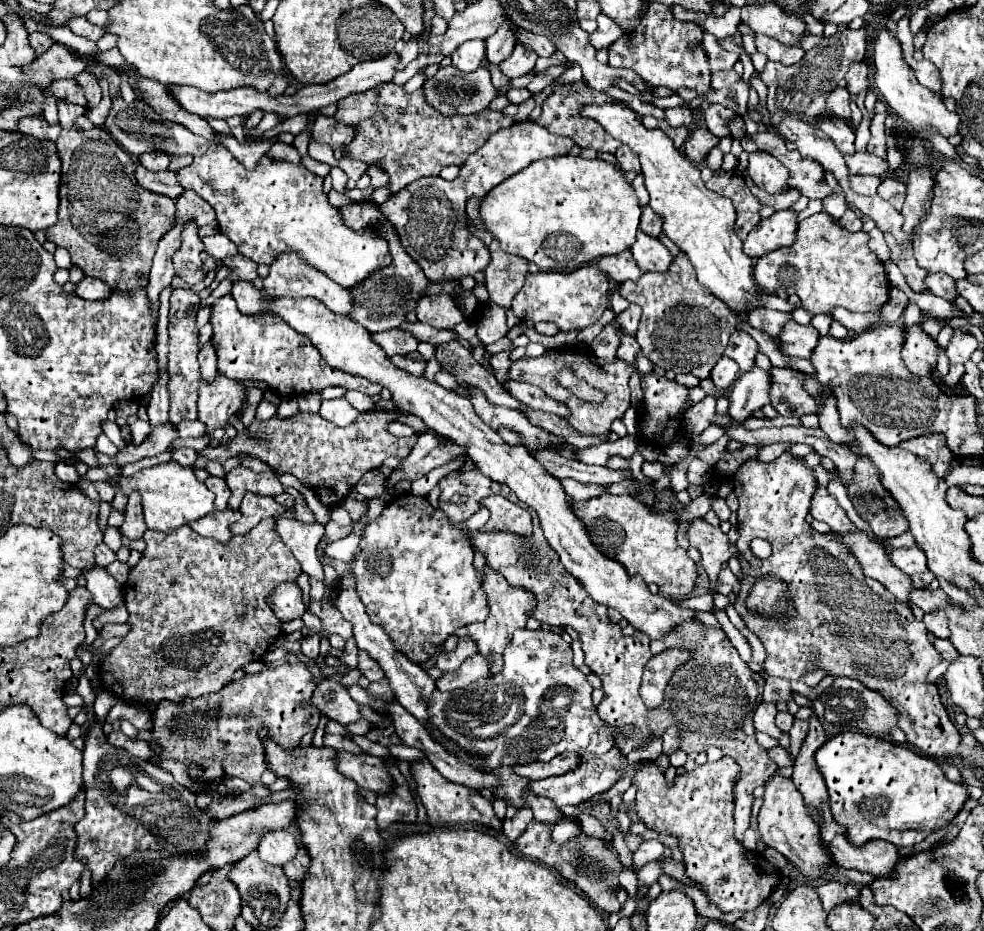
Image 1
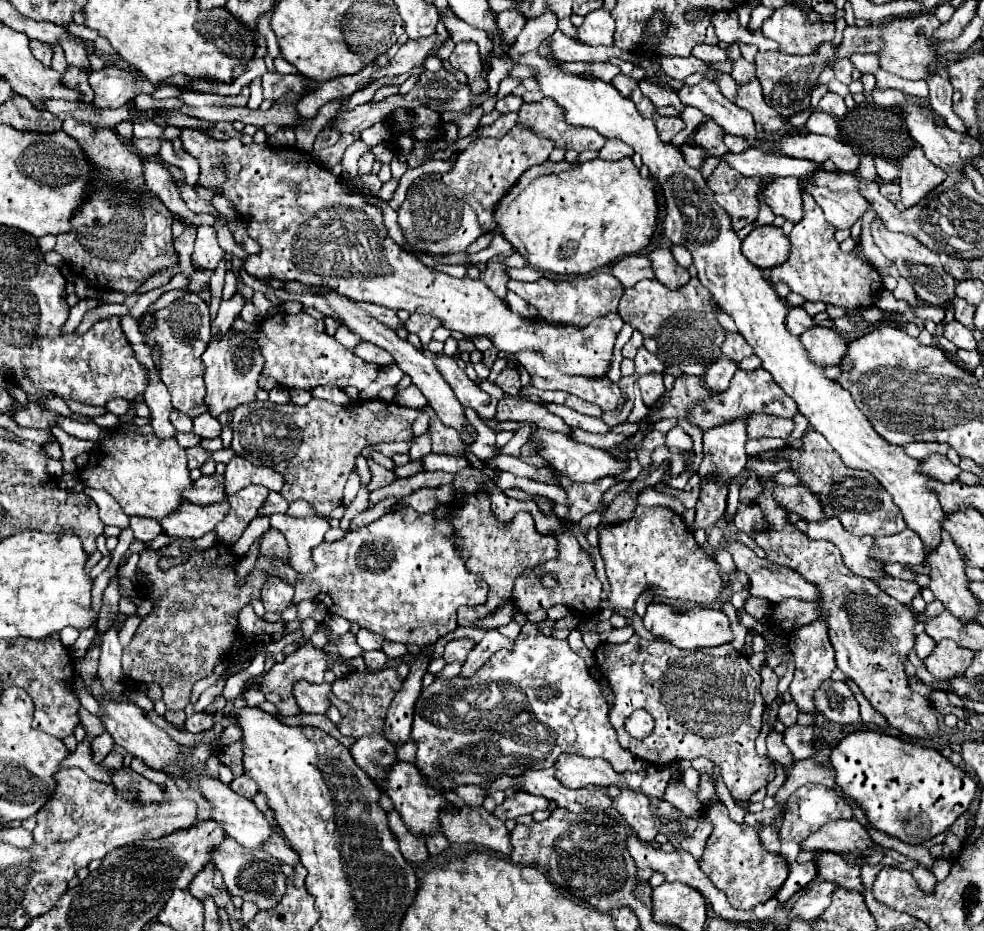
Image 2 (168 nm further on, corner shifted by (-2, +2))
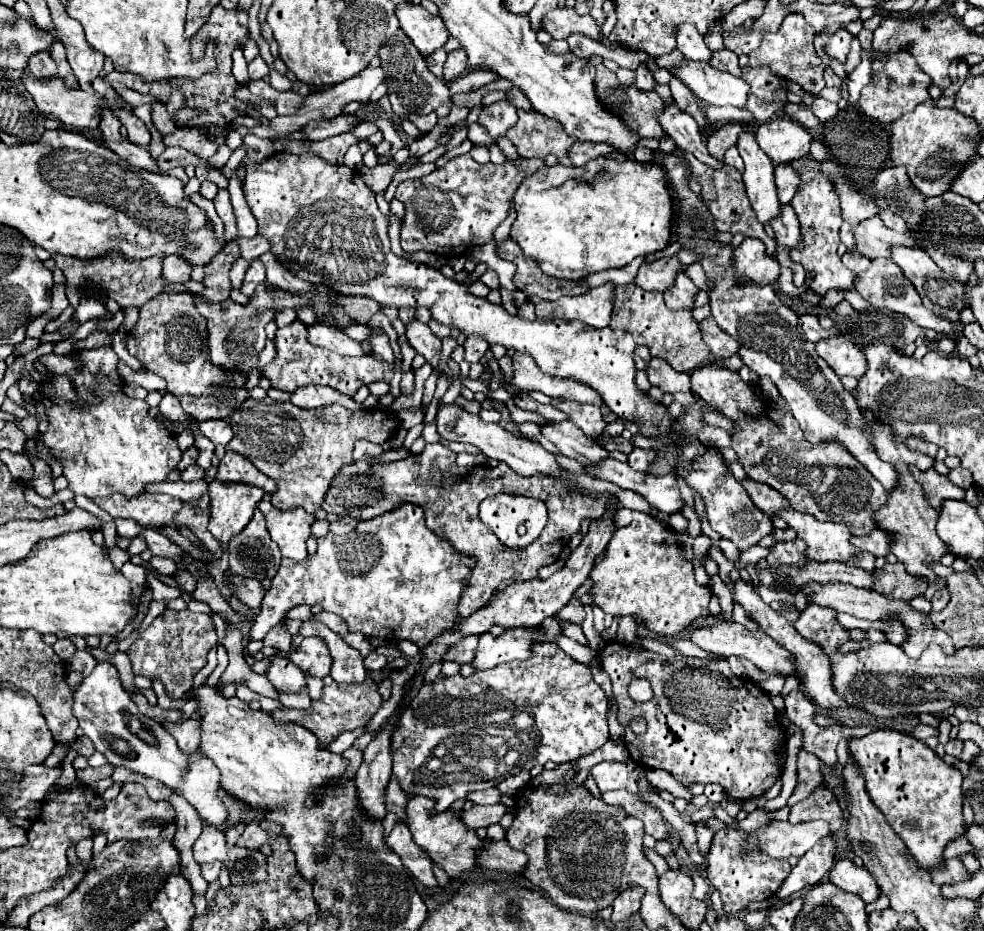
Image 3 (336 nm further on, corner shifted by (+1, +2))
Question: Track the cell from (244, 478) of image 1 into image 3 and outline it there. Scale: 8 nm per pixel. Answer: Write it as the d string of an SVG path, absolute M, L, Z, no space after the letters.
M227 451L219 463L219 473L215 477L221 483L247 483L265 489L265 493L275 493L277 483L265 477L249 459L241 457L239 453Z

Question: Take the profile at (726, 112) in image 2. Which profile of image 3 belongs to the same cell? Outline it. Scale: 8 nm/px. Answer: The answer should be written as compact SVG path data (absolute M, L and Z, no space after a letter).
M741 133L737 139L737 149L745 161L743 181L751 205L757 213L757 219L761 223L767 223L769 219L773 219L773 215L779 213L779 199L777 199L777 187L773 175L775 165L761 151L753 133Z

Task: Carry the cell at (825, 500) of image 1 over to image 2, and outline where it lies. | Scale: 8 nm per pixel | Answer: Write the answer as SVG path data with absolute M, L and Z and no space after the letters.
M792 485L792 487L776 487L776 501L780 501L780 505L784 505L784 509L788 509L788 513L798 513L804 521L820 521L824 519L822 513L822 505L818 501L818 497L802 487L802 485Z

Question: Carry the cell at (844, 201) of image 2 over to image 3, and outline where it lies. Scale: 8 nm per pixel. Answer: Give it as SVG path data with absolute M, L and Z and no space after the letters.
M877 215L855 225L853 235L857 239L857 251L871 259L875 259L875 257L890 258L890 247L893 245L915 247L915 241L909 235L901 235L901 233L889 229Z

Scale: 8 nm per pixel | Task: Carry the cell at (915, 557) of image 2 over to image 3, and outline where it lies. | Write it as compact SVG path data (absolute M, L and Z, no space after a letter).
M875 529L871 535L867 537L853 537L851 541L855 545L857 551L867 551L875 557L885 557L891 553L891 543L893 543L893 533Z

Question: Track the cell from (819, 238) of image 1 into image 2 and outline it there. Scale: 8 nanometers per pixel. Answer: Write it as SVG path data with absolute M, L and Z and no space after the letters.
M802 193L802 201L808 219L802 219L791 231L790 257L776 269L770 269L772 283L784 281L794 293L808 301L822 301L842 309L866 309L874 305L882 295L882 279L878 271L854 253L842 253L834 237L836 227L824 219L824 213L816 201L808 193Z

